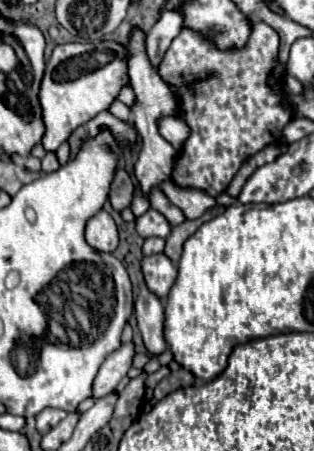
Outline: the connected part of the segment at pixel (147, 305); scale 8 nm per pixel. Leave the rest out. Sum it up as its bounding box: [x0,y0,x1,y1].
[136,286,166,356]

